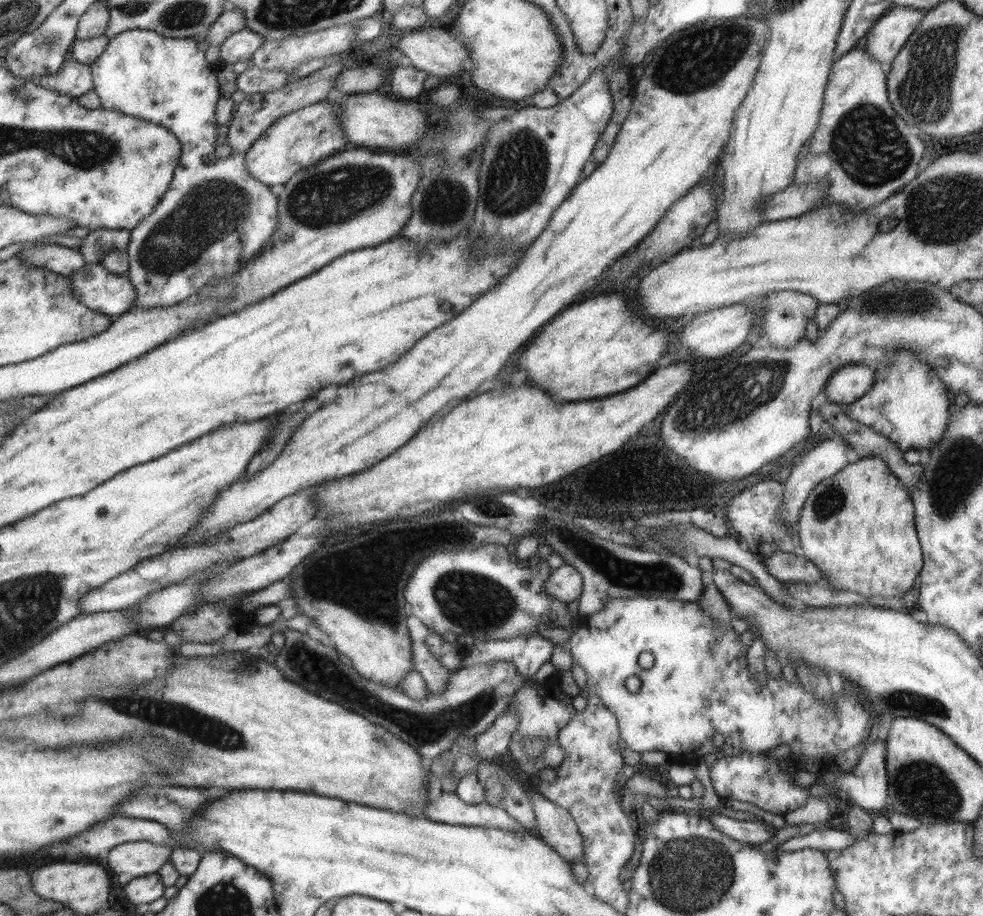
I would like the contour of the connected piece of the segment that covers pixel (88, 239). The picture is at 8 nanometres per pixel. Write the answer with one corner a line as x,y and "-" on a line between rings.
100,228
89,231
77,247
85,263
100,264
101,258
109,250
125,249
129,242
130,232
127,229

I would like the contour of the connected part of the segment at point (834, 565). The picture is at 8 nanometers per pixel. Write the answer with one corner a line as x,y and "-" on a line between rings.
878,456
861,457
813,487
800,508
795,528
803,556
814,564
826,584
835,590
855,592
869,599
900,599
908,592
922,567
922,552
914,529
910,493

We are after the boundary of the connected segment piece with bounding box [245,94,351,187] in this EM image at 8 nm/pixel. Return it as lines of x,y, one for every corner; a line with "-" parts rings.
333,94
315,104
294,110
269,124
267,130
253,142
245,153
245,169
255,181
272,187
285,184
298,170
305,169
317,162
345,150
351,146
345,139
339,119
334,111
336,102
348,95

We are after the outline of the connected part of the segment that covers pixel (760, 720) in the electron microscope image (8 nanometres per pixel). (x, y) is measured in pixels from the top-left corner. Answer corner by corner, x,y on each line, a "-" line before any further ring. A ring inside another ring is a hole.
646,597
613,598
599,612
581,618
561,648
572,656
575,666
587,675
587,692
597,695
607,710
616,716
620,741
633,752
661,751
669,754
705,756
717,751
719,755
734,755
741,751
767,752
786,744
790,752
801,752
817,760
821,773
844,751
868,740
872,714
863,703
855,686
844,686
834,695
836,704
828,708
820,698
807,692
799,683
787,683
783,676
774,679
764,671
766,684
758,687
751,682
741,638
733,628
720,626
703,615
699,604
683,600
651,599
-
649,651
654,656
651,668
639,668
638,656
-
629,676
639,679
637,692
629,692
624,681
-
715,741
723,744
715,746

